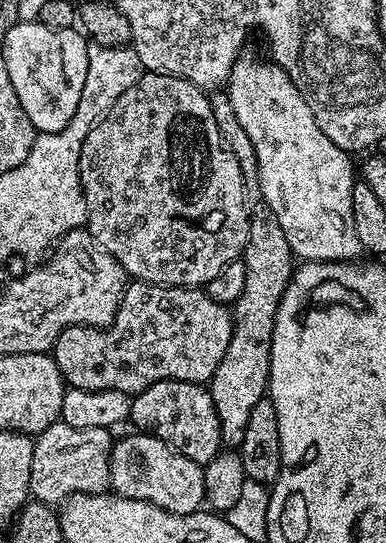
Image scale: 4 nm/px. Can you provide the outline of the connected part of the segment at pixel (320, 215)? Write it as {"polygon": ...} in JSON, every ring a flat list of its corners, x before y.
{"polygon":[[238,57,233,62,227,94,239,125,243,125,251,145,255,145,261,199,279,217,287,245,291,245,298,260,314,263,356,260,362,250,351,209,355,163,353,167,350,152,339,149,319,129,311,105,307,105,301,90,282,67,264,58,245,58]]}

